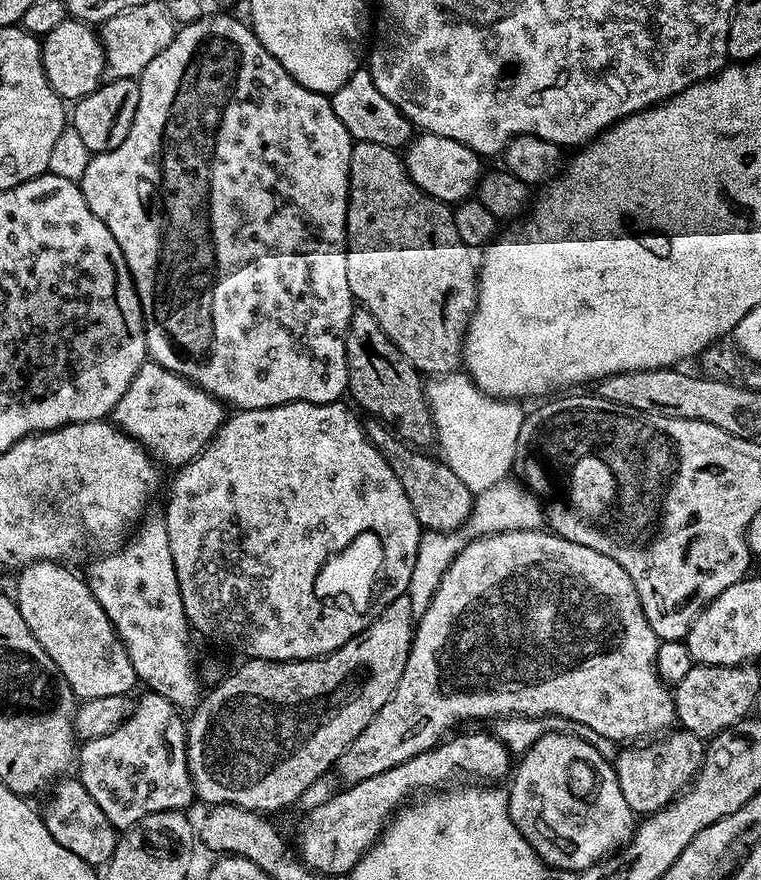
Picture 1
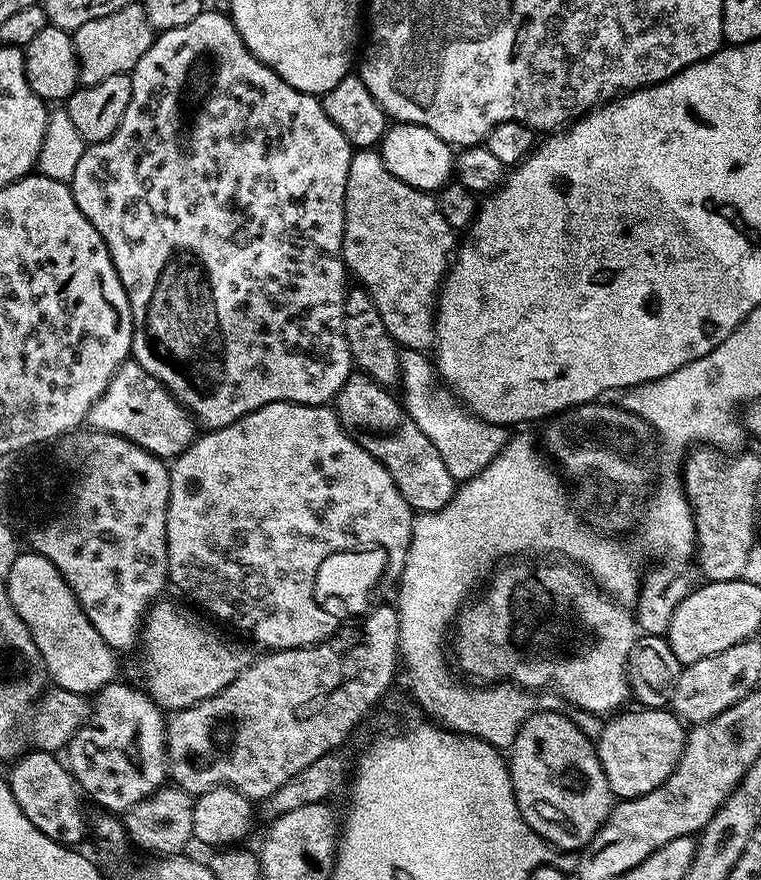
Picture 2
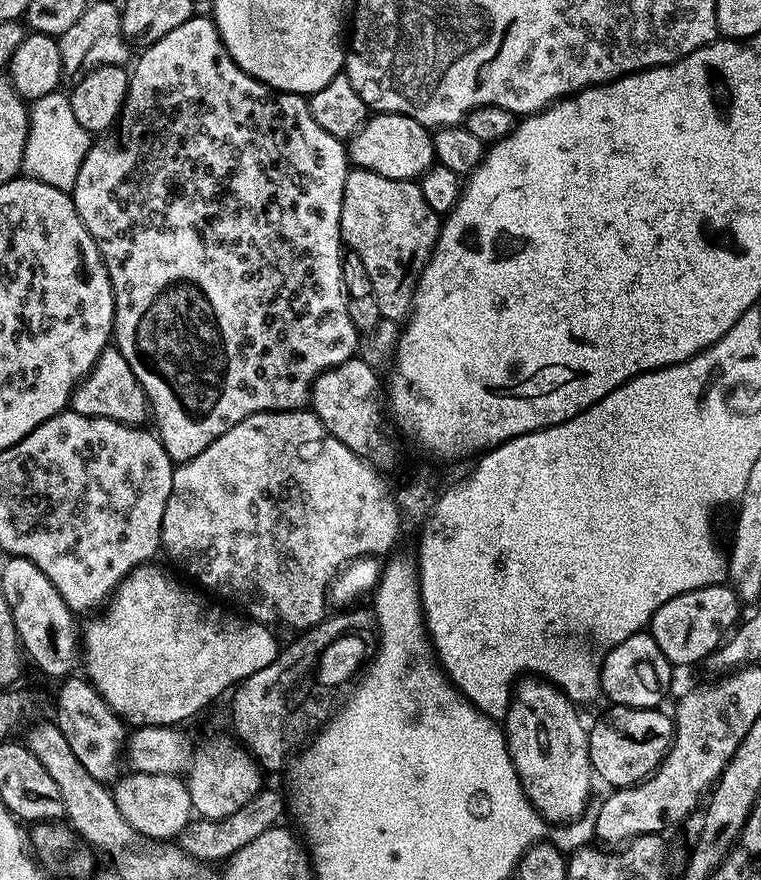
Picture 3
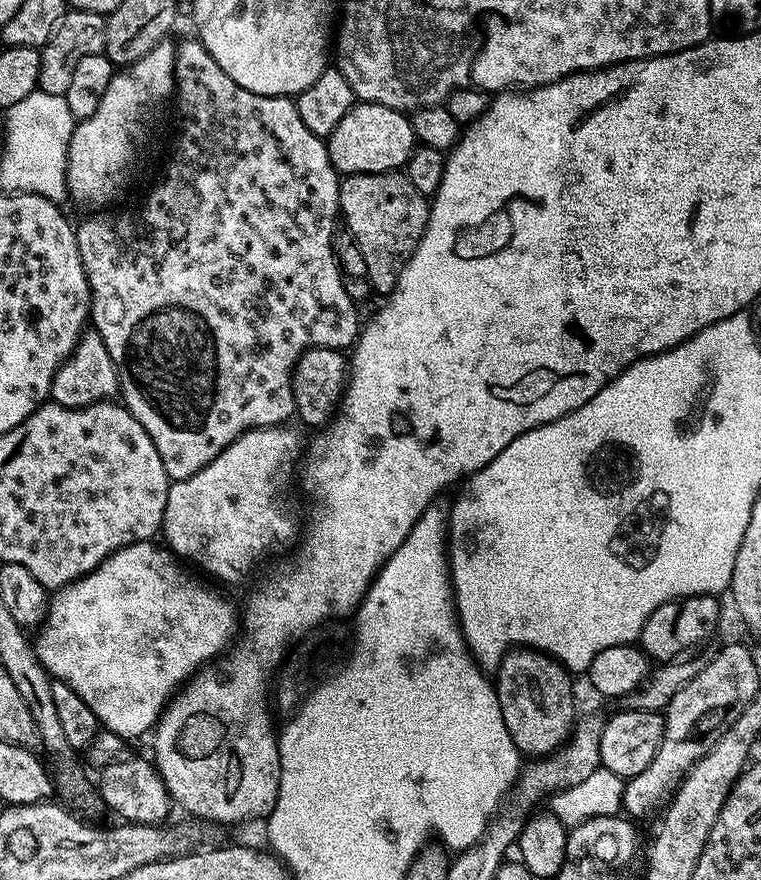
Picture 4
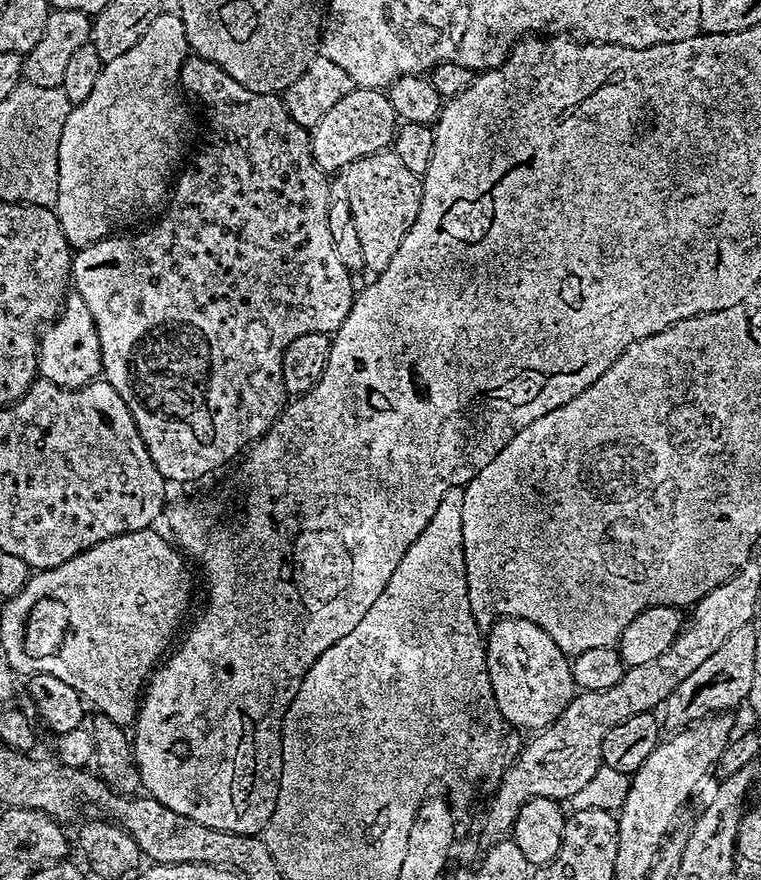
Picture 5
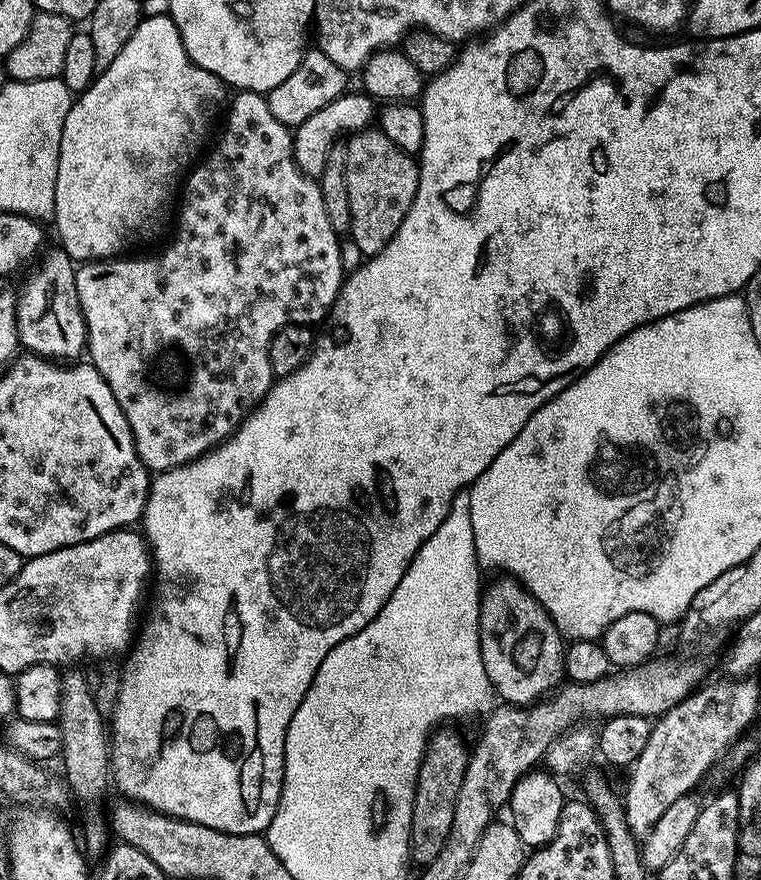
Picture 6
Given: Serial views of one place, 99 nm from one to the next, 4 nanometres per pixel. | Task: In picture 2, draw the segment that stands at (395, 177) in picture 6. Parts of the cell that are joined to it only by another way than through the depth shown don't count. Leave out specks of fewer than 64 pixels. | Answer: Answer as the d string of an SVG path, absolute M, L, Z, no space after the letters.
M356 150L352 153L350 170L346 174L346 198L344 199L344 266L357 276L359 283L372 296L382 322L400 348L428 350L436 339L436 306L438 293L448 275L450 257L458 248L457 229L442 218L442 210L436 205L436 196L406 186L382 162L379 151Z

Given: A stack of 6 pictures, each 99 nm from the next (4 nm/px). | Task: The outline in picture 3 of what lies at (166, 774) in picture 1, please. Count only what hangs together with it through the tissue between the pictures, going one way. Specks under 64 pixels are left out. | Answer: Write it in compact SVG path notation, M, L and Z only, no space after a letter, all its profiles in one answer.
M72 674L63 681L60 693L56 696L56 716L54 722L62 730L66 742L70 742L70 750L74 750L74 758L86 766L87 772L94 774L96 780L111 785L122 775L122 753L125 751L126 724L118 713L112 709L98 694L92 681L83 675Z

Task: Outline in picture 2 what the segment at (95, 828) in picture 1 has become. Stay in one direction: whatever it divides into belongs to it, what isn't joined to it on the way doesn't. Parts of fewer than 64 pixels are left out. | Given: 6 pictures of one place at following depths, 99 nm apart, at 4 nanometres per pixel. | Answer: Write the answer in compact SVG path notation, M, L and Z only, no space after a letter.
M39 749L30 750L30 753L22 756L23 754L14 762L17 763L6 776L14 794L14 802L18 802L22 814L26 814L26 818L30 818L30 822L34 822L34 826L38 826L42 834L57 840L59 844L80 846L84 840L84 832L86 836L90 824L86 816L84 820L85 801L67 765L55 753Z

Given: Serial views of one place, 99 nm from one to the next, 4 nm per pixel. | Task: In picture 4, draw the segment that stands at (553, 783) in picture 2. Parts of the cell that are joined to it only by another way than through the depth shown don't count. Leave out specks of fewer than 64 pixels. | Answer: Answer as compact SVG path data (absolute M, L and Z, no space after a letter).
M517 647L509 650L494 674L494 687L498 694L498 702L502 706L502 718L506 722L506 730L510 730L510 738L514 738L517 753L528 755L528 758L543 758L556 751L565 740L571 737L577 723L576 700L572 697L572 680L567 668L543 652L529 647Z

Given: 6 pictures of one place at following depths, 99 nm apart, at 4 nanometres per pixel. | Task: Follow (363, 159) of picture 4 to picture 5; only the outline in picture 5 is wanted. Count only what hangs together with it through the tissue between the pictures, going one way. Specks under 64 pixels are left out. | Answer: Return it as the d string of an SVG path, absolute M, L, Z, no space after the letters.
M353 87L352 92L322 118L322 122L310 129L312 157L323 172L336 174L355 160L385 151L395 140L397 131L398 117L387 95L379 88Z

